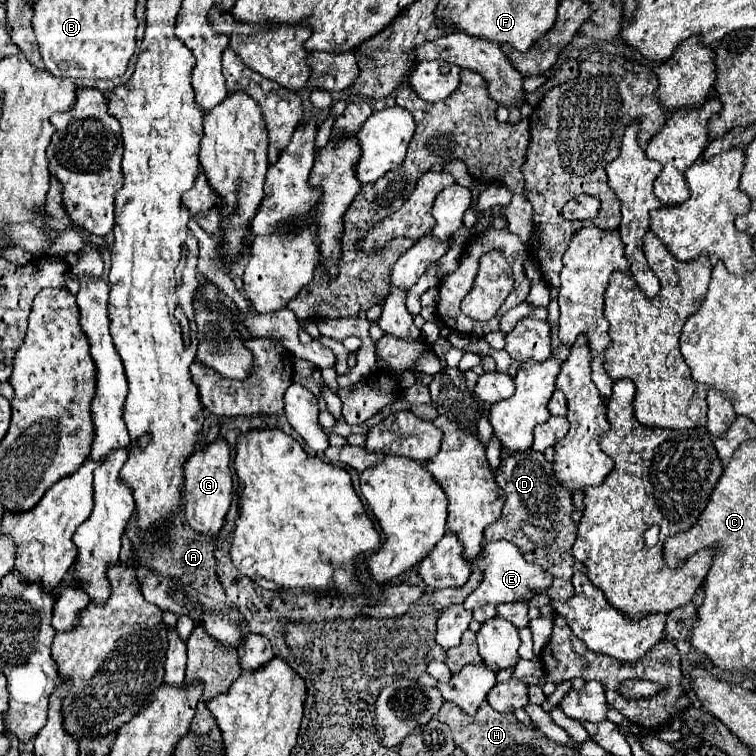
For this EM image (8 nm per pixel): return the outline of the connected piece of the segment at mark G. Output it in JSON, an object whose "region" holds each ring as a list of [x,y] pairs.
{"region":[[[218,439],[208,447],[196,451],[188,463],[184,465],[184,511],[188,525],[200,533],[216,537],[224,525],[224,517],[228,513],[232,501],[232,475],[230,475],[230,449],[228,443]]]}

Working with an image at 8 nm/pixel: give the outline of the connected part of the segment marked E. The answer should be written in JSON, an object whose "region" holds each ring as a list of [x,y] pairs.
{"region":[[[494,541],[494,543],[484,545],[482,553],[476,557],[476,561],[472,565],[478,569],[484,569],[484,581],[464,601],[464,609],[468,609],[468,611],[474,611],[476,607],[486,605],[486,603],[500,605],[500,603],[530,601],[532,597],[546,593],[548,585],[552,583],[552,575],[548,571],[540,569],[538,565],[524,561],[520,549],[508,541]]]}

